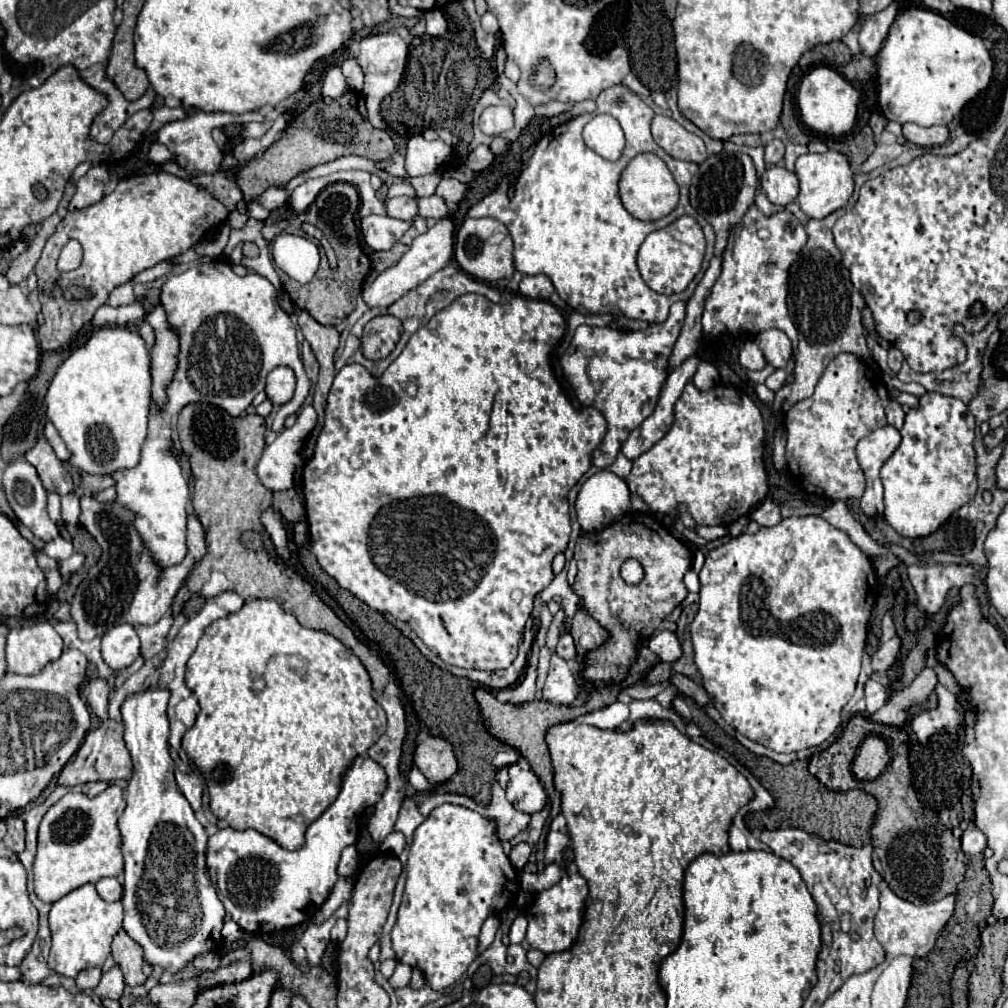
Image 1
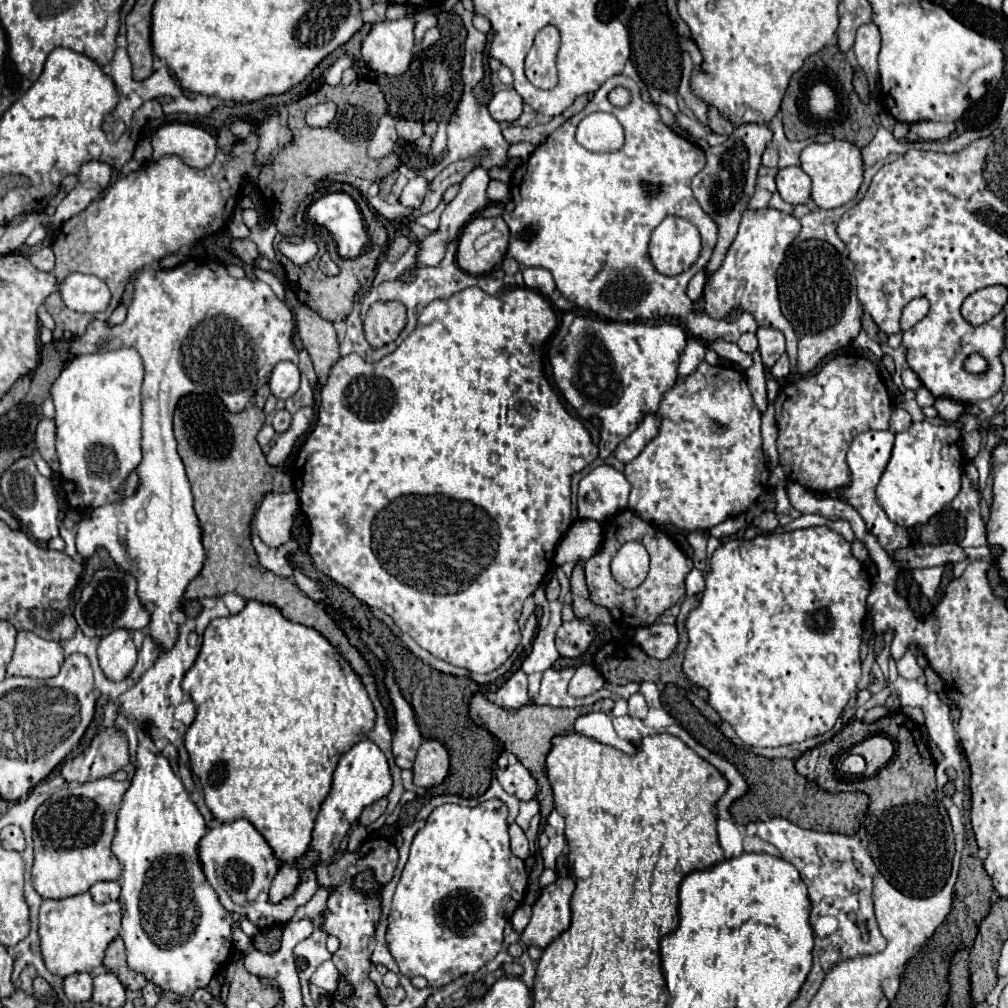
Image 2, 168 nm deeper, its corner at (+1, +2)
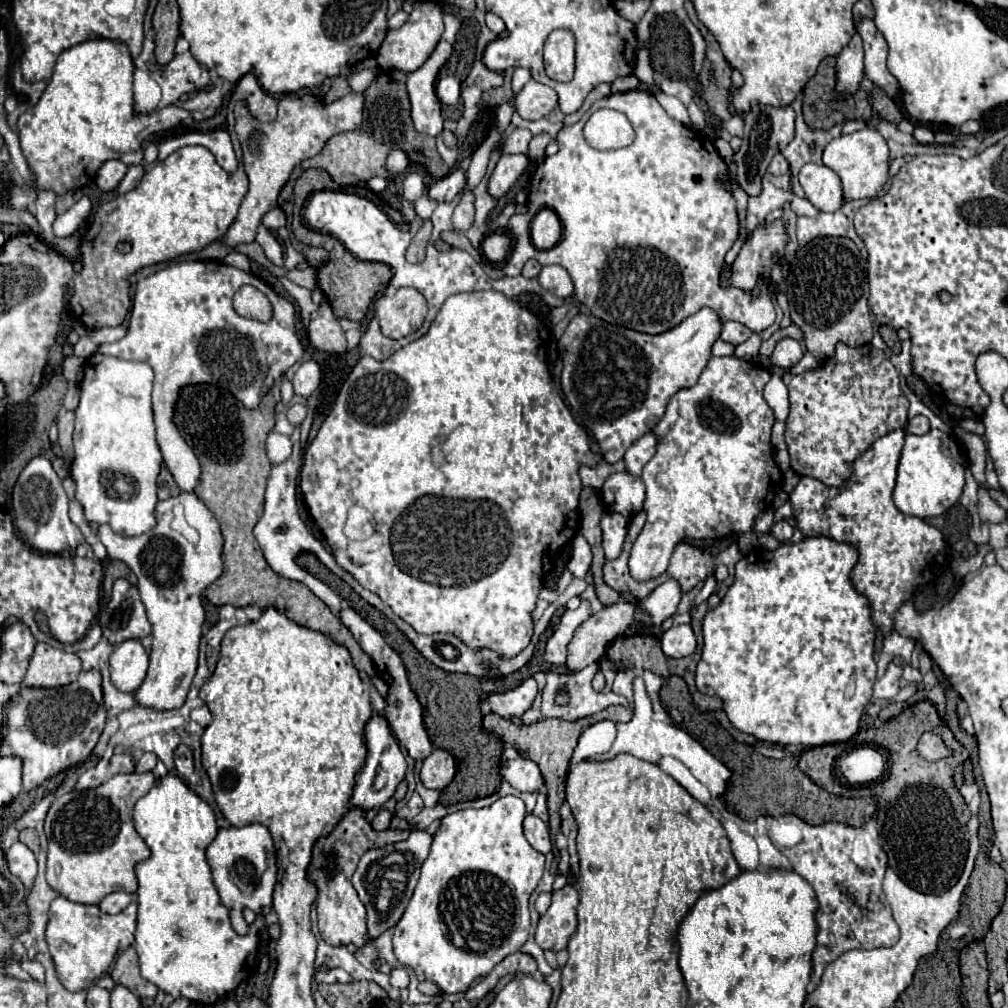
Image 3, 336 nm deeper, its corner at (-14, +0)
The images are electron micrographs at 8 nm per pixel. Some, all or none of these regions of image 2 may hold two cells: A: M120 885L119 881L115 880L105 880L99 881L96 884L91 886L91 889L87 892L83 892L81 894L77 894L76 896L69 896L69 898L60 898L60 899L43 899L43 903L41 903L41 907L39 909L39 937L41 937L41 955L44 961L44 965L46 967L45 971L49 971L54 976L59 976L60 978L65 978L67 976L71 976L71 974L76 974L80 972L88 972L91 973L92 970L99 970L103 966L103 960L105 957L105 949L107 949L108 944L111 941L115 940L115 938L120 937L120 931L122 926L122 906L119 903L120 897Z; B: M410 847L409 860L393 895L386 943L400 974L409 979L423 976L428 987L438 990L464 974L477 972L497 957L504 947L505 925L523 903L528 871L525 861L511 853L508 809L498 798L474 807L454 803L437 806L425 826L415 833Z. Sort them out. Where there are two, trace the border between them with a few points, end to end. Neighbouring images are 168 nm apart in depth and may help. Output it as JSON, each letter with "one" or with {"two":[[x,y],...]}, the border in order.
{"A":{"two":[[89,891],[90,895],[97,902],[117,901]]},"B":"one"}

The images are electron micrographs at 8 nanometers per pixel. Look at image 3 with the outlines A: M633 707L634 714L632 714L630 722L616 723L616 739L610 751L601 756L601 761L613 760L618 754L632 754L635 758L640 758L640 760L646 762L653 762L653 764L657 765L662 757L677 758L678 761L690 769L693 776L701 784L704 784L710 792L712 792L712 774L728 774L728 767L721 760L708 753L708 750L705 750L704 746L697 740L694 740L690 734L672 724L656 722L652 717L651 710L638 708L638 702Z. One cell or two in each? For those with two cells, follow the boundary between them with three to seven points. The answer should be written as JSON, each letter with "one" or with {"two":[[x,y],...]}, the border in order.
{"A":"one"}

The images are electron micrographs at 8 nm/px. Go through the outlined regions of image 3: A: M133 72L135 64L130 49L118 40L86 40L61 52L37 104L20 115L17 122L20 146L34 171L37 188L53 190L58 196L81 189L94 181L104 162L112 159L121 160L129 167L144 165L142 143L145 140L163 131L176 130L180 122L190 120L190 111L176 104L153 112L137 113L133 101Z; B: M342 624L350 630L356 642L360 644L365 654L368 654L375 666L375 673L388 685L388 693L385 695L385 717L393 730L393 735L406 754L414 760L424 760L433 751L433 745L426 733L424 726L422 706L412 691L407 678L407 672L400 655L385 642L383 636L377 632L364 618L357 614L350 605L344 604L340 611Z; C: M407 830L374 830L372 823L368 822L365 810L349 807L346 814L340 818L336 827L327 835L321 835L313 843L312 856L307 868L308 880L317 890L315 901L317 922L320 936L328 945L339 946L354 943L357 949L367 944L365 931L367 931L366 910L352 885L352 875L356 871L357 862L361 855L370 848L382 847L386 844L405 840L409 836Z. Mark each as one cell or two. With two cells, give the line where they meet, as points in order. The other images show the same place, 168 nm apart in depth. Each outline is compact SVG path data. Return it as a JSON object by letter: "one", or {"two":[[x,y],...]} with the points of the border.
{"A":"one","B":"one","C":"one"}

